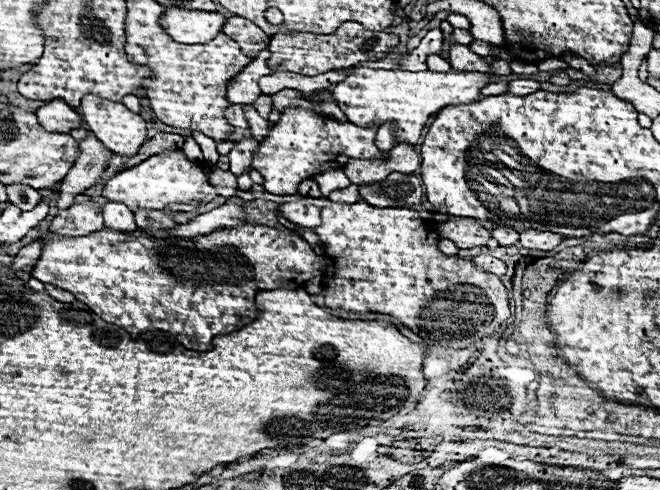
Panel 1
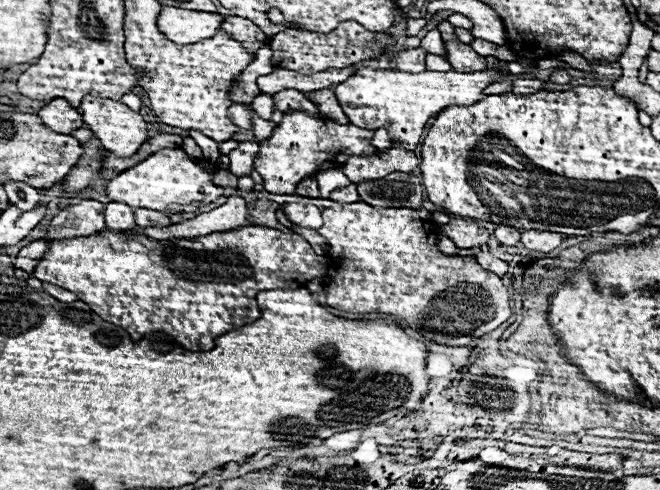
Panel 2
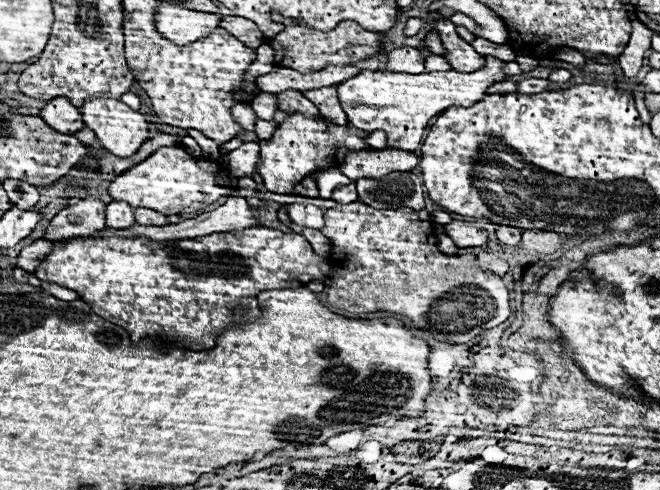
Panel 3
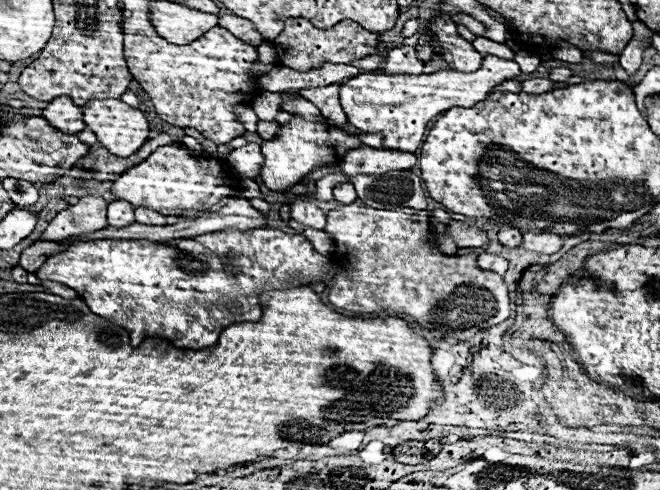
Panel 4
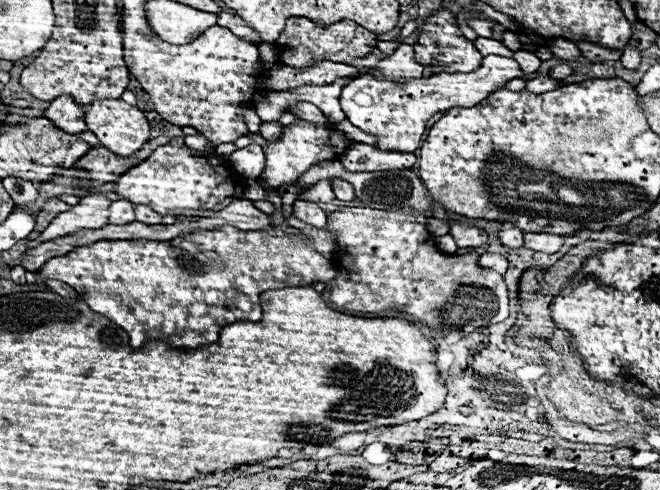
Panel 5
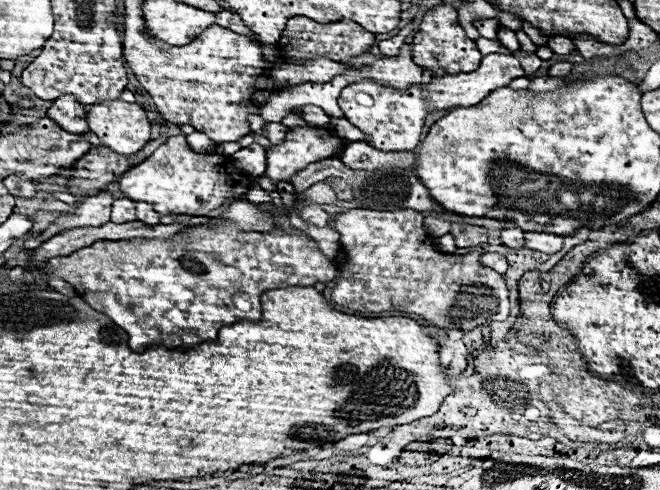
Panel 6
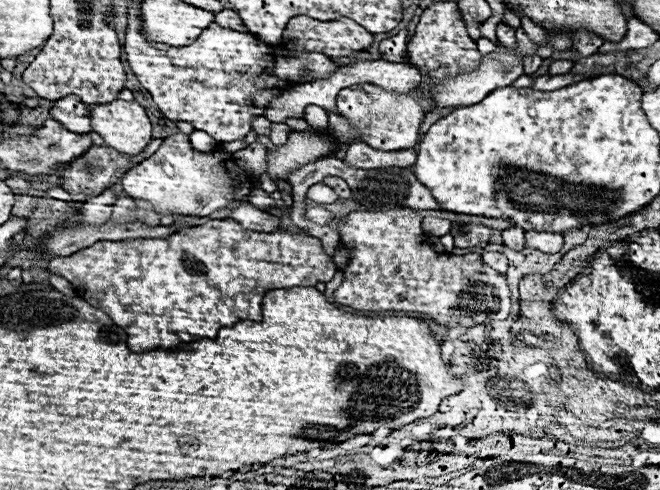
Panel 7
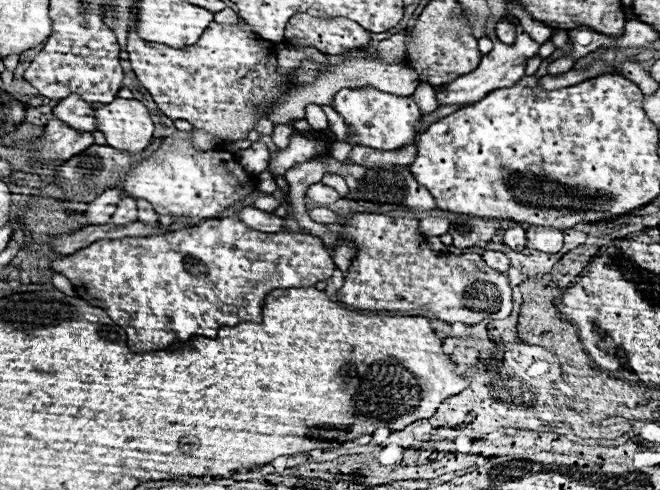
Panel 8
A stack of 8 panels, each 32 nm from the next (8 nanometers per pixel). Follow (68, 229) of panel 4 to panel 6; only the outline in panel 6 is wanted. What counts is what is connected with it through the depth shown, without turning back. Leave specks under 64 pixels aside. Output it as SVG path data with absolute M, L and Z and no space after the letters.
M100 192L98 196L88 196L72 214L60 216L42 236L28 238L24 246L28 250L38 248L42 242L46 242L48 238L52 238L54 234L60 234L64 230L72 230L76 226L100 226L102 222L110 220L112 202L114 202L114 198L110 196L110 192Z

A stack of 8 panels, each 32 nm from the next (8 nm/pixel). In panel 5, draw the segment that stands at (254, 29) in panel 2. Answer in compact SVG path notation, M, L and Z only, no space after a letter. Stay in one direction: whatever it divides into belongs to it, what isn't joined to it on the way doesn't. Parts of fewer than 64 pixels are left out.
M220 12L220 14L218 14L218 26L224 26L224 28L232 30L232 32L238 34L240 38L248 38L248 42L256 42L256 44L262 42L260 36L258 36L252 28L248 28L246 22L244 22L240 16L236 16L236 14Z

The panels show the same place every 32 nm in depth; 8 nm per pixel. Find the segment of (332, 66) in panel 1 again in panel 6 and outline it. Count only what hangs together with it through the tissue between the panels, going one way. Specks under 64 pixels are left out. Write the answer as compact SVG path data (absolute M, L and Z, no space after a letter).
M296 16L296 18L288 20L278 44L286 52L284 56L288 60L306 60L312 54L320 54L320 56L326 56L334 62L346 62L352 56L368 52L374 44L374 34L368 34L368 30L364 30L360 24L356 24L352 20L338 20L338 22L320 24L316 20Z

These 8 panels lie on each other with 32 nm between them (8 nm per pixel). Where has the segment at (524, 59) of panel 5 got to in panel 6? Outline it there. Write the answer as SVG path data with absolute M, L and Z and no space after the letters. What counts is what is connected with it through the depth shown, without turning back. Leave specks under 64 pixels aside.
M517 51L514 55L518 58L526 75L536 72L541 67L542 60L536 54L526 54Z

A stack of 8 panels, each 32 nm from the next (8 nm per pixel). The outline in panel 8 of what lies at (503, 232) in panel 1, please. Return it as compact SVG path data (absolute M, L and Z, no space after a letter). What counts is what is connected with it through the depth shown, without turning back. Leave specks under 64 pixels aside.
M514 226L514 228L504 230L504 244L516 252L522 252L526 248L526 230L522 226Z

